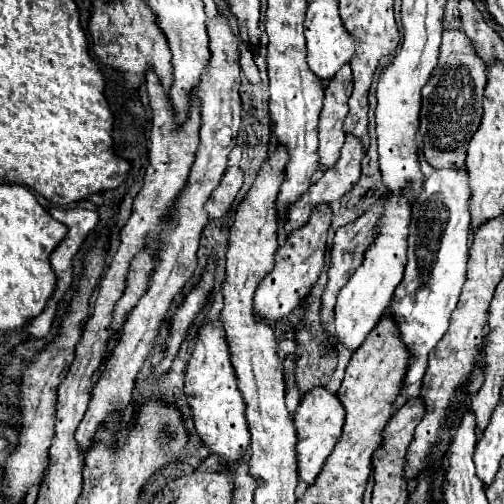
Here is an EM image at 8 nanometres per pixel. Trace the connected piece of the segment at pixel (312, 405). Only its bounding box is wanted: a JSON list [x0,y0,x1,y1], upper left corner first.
[293,386,343,486]

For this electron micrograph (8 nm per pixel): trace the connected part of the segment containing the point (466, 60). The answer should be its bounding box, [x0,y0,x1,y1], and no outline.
[419,30,487,168]

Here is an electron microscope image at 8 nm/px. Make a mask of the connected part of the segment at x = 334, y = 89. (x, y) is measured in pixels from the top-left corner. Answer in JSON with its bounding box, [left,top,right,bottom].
[319,66,353,170]

